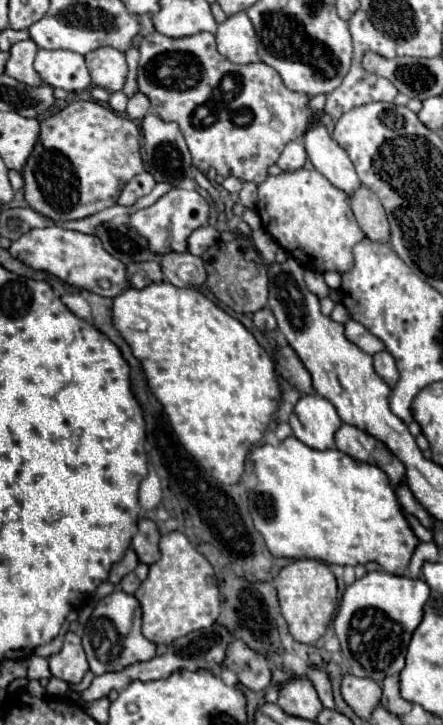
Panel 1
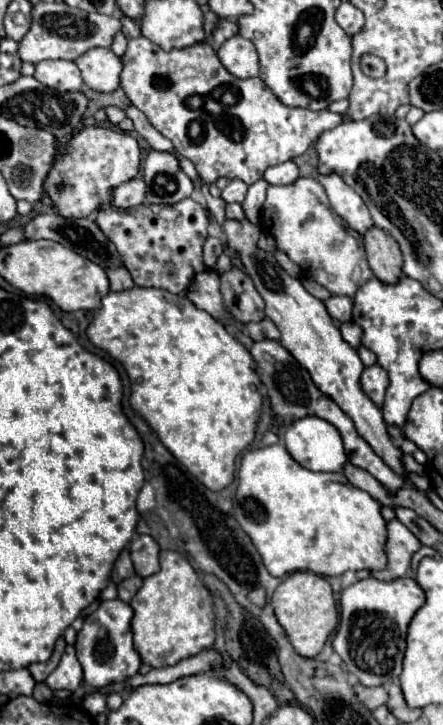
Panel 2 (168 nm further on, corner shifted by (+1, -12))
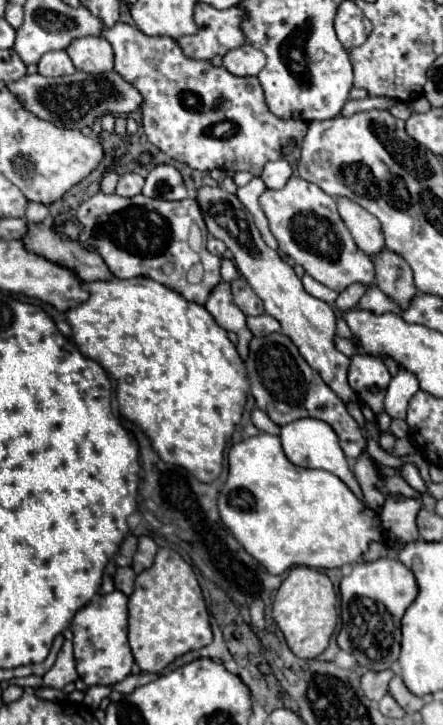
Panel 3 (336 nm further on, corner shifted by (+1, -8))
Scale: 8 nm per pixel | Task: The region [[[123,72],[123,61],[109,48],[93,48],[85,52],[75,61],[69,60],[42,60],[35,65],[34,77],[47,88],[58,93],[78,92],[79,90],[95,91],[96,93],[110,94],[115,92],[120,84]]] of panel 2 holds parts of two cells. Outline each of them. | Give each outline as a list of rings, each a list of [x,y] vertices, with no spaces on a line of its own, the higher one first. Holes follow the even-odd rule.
[[[93,48],[74,61],[79,67],[85,88],[110,94],[120,84],[123,61],[109,48]]]
[[[42,60],[35,65],[34,77],[58,93],[85,90],[79,67],[69,60]]]

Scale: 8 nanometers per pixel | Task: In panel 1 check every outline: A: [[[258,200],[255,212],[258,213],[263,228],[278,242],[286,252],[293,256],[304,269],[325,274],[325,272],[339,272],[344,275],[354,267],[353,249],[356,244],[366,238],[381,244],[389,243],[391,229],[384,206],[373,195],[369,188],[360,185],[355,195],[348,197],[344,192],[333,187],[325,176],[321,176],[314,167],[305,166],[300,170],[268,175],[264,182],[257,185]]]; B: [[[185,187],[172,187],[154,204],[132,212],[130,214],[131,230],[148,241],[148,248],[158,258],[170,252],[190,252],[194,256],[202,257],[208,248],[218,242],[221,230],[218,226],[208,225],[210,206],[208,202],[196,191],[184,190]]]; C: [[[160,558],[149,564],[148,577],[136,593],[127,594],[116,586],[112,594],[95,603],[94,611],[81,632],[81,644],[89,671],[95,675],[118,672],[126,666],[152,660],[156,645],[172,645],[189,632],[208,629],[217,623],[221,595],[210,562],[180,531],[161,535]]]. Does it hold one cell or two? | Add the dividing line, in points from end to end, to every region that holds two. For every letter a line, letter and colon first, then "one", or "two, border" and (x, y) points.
A: two, border (349, 197), (350, 209), (355, 217), (355, 221), (367, 237)
B: two, border (207, 225), (201, 225), (187, 238), (187, 250)
C: two, border (132, 595), (136, 598), (141, 609), (140, 631), (155, 645)

